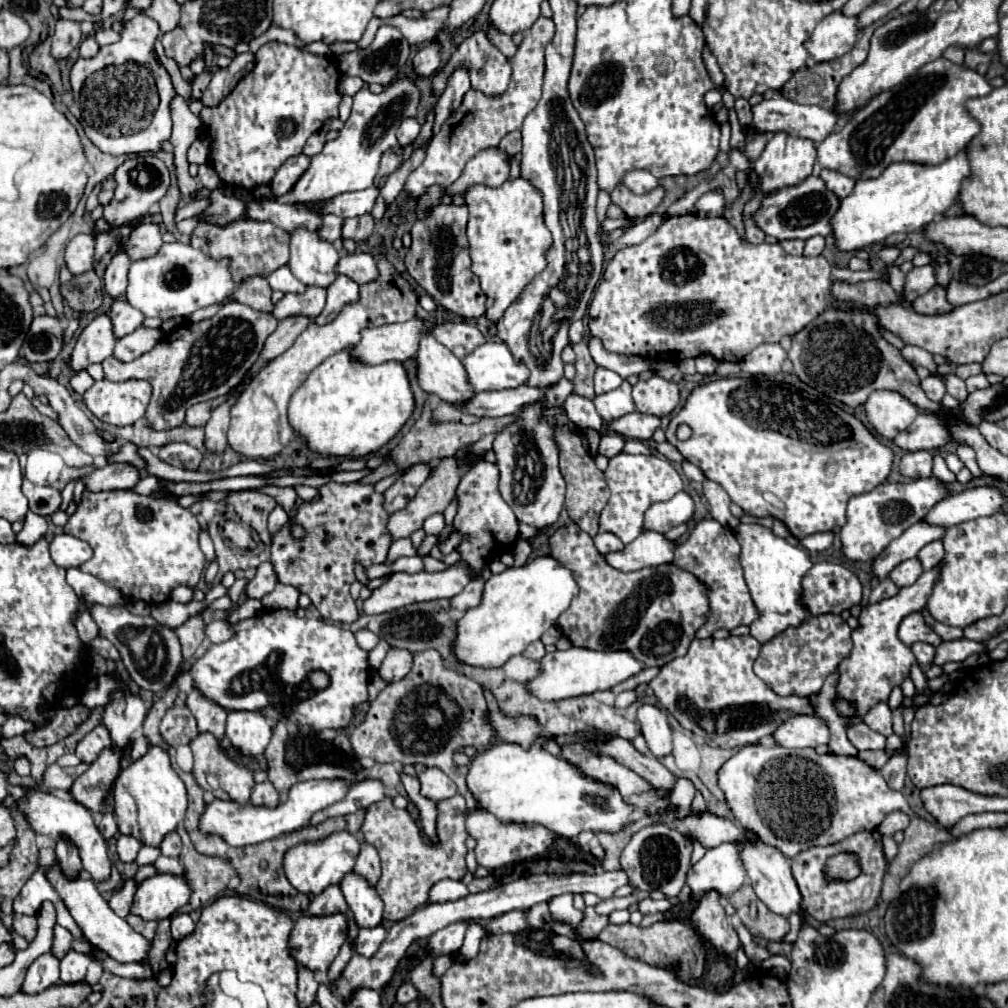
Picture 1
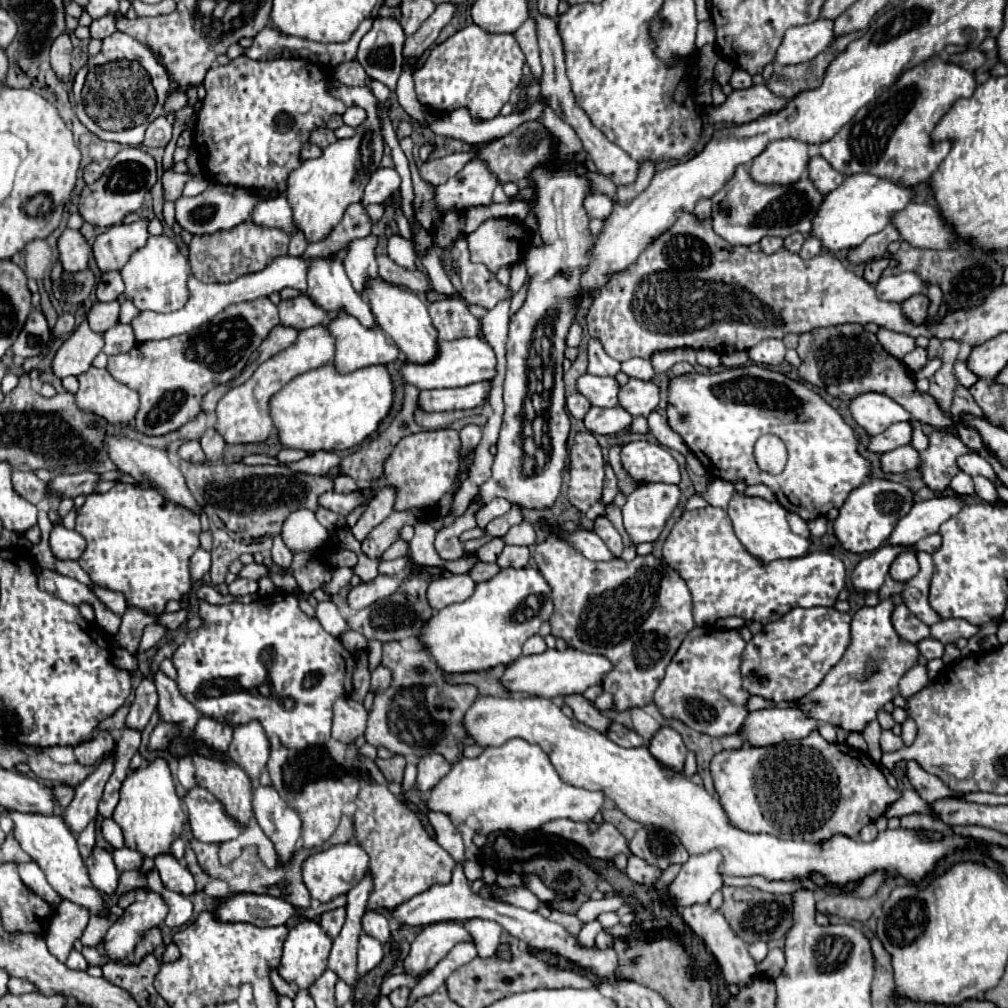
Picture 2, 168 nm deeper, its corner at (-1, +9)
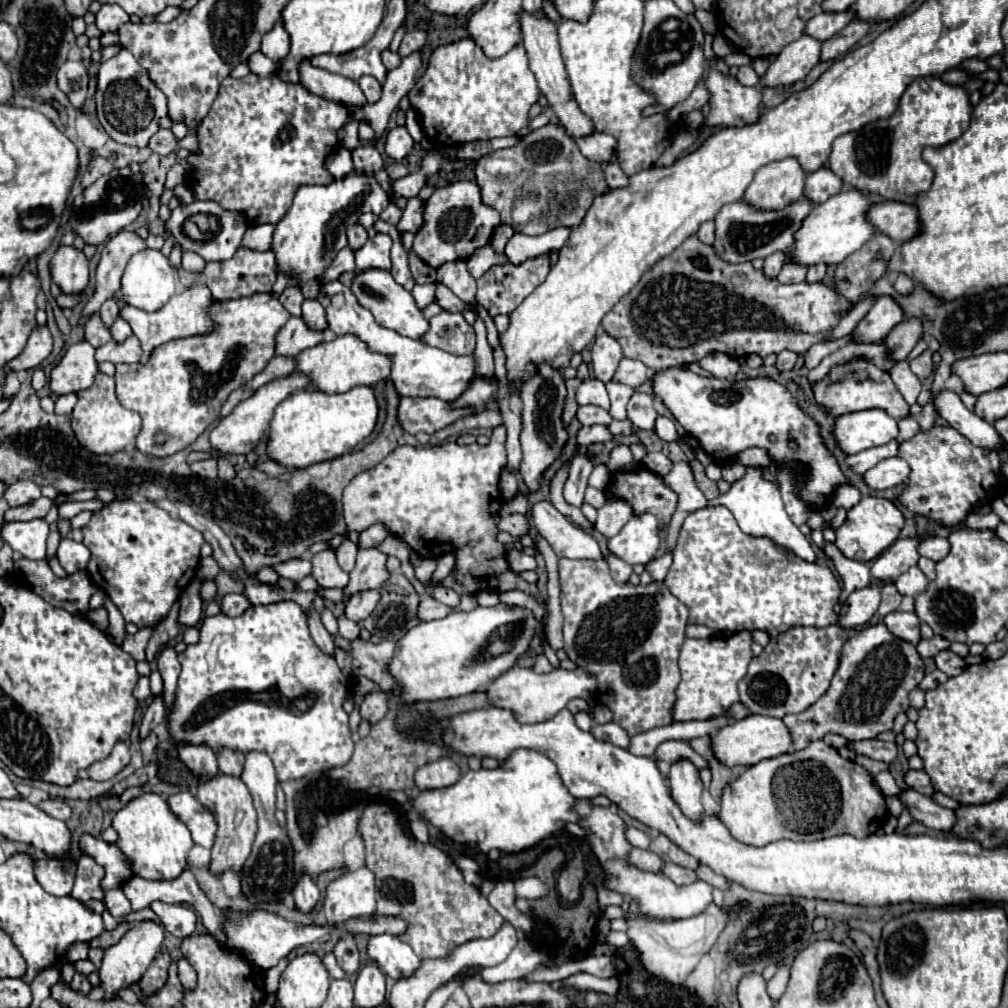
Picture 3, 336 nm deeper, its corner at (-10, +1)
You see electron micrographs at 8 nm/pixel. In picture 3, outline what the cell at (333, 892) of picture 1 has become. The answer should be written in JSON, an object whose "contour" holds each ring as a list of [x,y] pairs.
{"contour":[[[352,934],[342,936],[336,946],[334,946],[334,956],[338,960],[338,964],[346,970],[348,976],[354,976],[354,972],[360,968],[360,960],[358,960],[358,948],[354,942]]]}

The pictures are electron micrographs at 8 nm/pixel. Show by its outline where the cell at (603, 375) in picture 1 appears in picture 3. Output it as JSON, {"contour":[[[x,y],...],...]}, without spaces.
{"contour":[[[600,332],[592,344],[592,370],[594,376],[602,382],[610,382],[616,374],[616,368],[622,360],[622,348],[620,344],[610,338],[608,334]]]}

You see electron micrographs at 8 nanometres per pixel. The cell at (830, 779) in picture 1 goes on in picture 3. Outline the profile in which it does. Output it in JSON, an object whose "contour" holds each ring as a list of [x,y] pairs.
{"contour":[[[824,740],[748,766],[724,788],[720,806],[718,818],[734,838],[750,846],[766,846],[780,838],[824,840],[836,834],[866,838],[886,822],[886,798],[872,774],[842,758]]]}

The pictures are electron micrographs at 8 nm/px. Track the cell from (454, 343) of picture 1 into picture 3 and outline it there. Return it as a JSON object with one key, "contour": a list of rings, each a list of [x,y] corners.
{"contour":[[[440,312],[430,318],[430,330],[424,342],[452,354],[472,354],[476,346],[476,334],[460,312]]]}

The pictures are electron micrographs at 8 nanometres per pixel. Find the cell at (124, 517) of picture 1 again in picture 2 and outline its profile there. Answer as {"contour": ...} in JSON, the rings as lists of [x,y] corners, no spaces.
{"contour":[[[115,484],[107,494],[89,494],[83,508],[77,512],[75,530],[87,540],[87,548],[79,558],[79,566],[89,574],[91,582],[113,592],[121,592],[127,606],[147,614],[161,614],[169,600],[181,600],[191,590],[189,558],[199,548],[201,522],[175,502],[165,500],[153,488],[135,488],[131,484]]]}

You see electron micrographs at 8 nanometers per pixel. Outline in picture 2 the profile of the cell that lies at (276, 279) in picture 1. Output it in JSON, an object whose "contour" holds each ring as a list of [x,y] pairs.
{"contour":[[[279,256],[265,270],[241,276],[239,280],[229,282],[229,284],[203,284],[201,280],[197,280],[193,276],[193,278],[189,278],[189,302],[181,310],[167,312],[167,314],[143,310],[131,320],[133,334],[135,334],[137,342],[165,340],[165,338],[171,338],[171,336],[179,336],[179,334],[187,334],[191,330],[197,330],[197,326],[209,322],[213,316],[217,316],[229,304],[255,300],[255,298],[261,298],[261,296],[269,296],[273,292],[281,292],[283,288],[297,288],[297,290],[305,292],[305,288],[307,288],[307,272],[309,272],[309,262],[307,260],[293,258],[293,256]]]}

